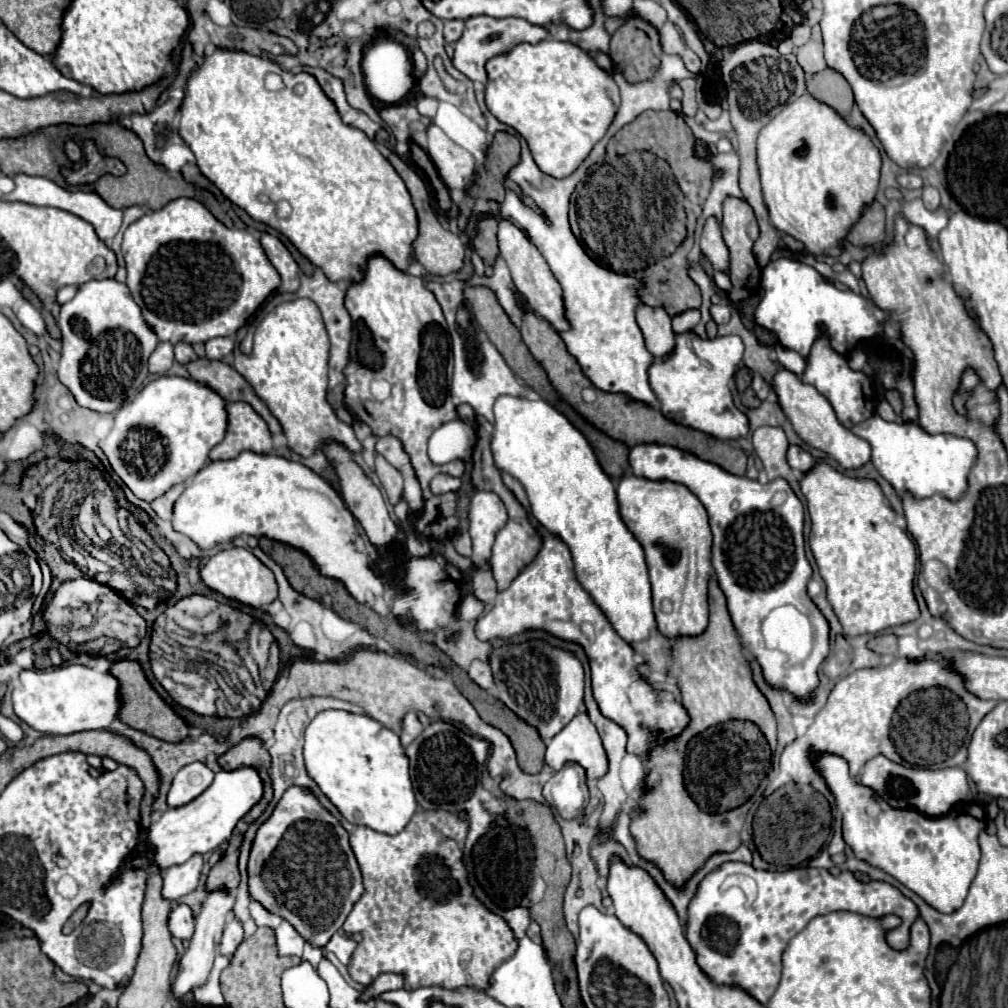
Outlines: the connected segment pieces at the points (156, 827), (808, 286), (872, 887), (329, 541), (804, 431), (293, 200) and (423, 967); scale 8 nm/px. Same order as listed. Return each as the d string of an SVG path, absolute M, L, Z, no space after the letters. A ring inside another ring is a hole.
M255 768L217 772L211 788L207 788L203 796L197 796L191 804L185 804L183 808L169 808L157 820L153 820L149 828L143 828L137 848L127 858L127 862L133 858L143 858L145 862L149 862L149 858L153 858L157 868L163 872L171 866L187 862L193 854L213 852L221 842L225 842L231 836L239 818L245 816L255 802L259 802L261 794L263 794L263 784Z
M791 258L769 262L763 268L761 282L765 294L755 310L757 324L769 330L781 346L797 350L801 356L809 354L811 344L819 336L819 324L827 328L833 348L847 354L857 342L877 338L881 332L881 322L889 322L889 316L883 310L875 308L871 300L865 300L851 290L835 288L835 284L821 278L821 274L813 266Z
M727 862L719 870L711 872L697 890L697 896L689 904L687 918L687 940L697 956L697 964L703 974L719 986L737 986L753 996L759 1004L767 1004L775 994L781 980L781 954L789 940L799 934L811 918L819 914L829 914L835 910L857 912L865 916L885 916L895 914L901 918L901 926L887 934L887 942L895 950L905 950L909 946L909 930L919 916L917 906L905 898L895 886L887 882L859 882L851 872L841 872L839 876L829 874L823 868L791 868L785 872L757 870L751 864Z
M241 452L237 458L207 464L203 470L197 472L197 476L185 488L185 492L177 498L173 508L173 528L177 532L187 534L203 550L209 550L221 542L231 542L241 534L257 538L267 536L271 540L289 544L305 552L323 576L343 582L347 592L357 602L365 602L367 594L373 596L383 594L383 582L375 574L369 556L355 548L357 522L351 510L345 506L341 492L335 490L325 478L321 478L317 472L303 466L301 462L293 462L275 454Z
M783 368L777 370L775 374L775 392L779 396L779 404L783 408L783 412L787 414L787 418L793 424L793 430L813 448L819 448L823 452L827 452L831 458L835 458L843 468L859 468L863 466L869 458L871 458L871 446L855 436L849 428L843 428L829 404L829 400L815 388L809 384L803 384L793 372L787 372Z
M215 50L213 56L207 56L203 66L199 66L197 70L193 70L189 82L187 82L187 98L183 100L181 106L181 126L179 126L179 134L181 138L187 142L187 146L193 150L193 154L197 156L197 166L201 168L201 172L205 174L205 178L209 178L233 204L237 204L239 208L243 208L251 218L255 218L257 222L263 222L275 230L279 230L281 234L285 234L295 248L307 258L311 260L315 266L319 266L323 270L323 274L331 280L331 282L339 282L339 280L347 280L347 282L361 282L365 278L365 266L369 262L371 256L383 256L387 260L393 262L395 268L407 272L409 264L413 260L413 244L417 240L419 234L419 222L417 222L417 214L411 202L411 194L407 192L407 186L403 184L401 176L395 172L395 168L387 162L387 158L377 150L377 146L367 138L367 134L363 134L357 128L351 128L347 124L341 122L335 104L331 104L331 100L327 100L327 96L323 96L323 90L319 88L317 80L309 74L297 74L291 76L289 72L283 72L277 64L273 64L269 58L257 58L251 56L247 52L237 52L237 50ZM269 72L275 72L283 78L283 88L277 92L271 92L265 88L265 76ZM275 200L287 200L293 208L289 218L279 218L275 212Z
M423 812L415 814L411 818L411 822L403 828L403 832L399 832L397 836L387 836L387 834L381 834L381 832L375 832L371 828L365 828L365 826L355 826L355 830L351 832L351 848L353 848L353 854L359 862L359 868L361 868L361 874L363 874L363 884L365 884L365 892L363 896L357 900L355 908L351 910L351 914L347 916L345 924L343 924L343 930L347 934L355 934L359 932L363 938L349 962L349 974L353 976L353 980L357 980L359 984L371 984L373 980L381 973L402 973L405 974L405 988L417 988L417 986L427 986L427 984L439 984L443 988L455 988L455 986L473 986L473 988L487 988L489 984L489 978L491 978L491 972L501 966L507 958L511 958L515 954L515 948L517 948L517 942L515 942L515 936L511 932L511 928L507 928L505 920L493 912L489 912L471 892L471 886L467 884L467 872L465 872L465 866L461 862L461 850L457 846L457 842L449 840L449 838L443 838L441 832L437 832L433 826L421 822L425 820Z

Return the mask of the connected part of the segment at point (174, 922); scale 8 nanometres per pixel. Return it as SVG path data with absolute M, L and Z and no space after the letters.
M177 904L171 914L169 914L169 932L175 936L175 938L181 938L181 940L189 940L193 936L193 924L195 918L191 914L191 908L187 904Z

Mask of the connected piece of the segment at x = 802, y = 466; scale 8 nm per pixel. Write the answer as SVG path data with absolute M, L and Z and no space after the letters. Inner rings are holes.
M791 444L789 450L787 450L787 462L791 464L791 468L797 472L797 474L803 474L807 472L811 466L813 466L813 456L807 454L801 446L797 444Z

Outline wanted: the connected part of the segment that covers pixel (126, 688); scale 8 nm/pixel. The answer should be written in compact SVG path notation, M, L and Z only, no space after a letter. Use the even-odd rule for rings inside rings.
M119 660L111 664L111 674L119 678L121 682L121 692L123 692L123 712L119 714L119 718L129 724L135 730L141 730L145 734L153 734L159 740L165 742L181 742L189 736L189 724L171 708L167 706L167 702L153 690L153 686L149 684L149 680L145 678L139 662L135 660Z

